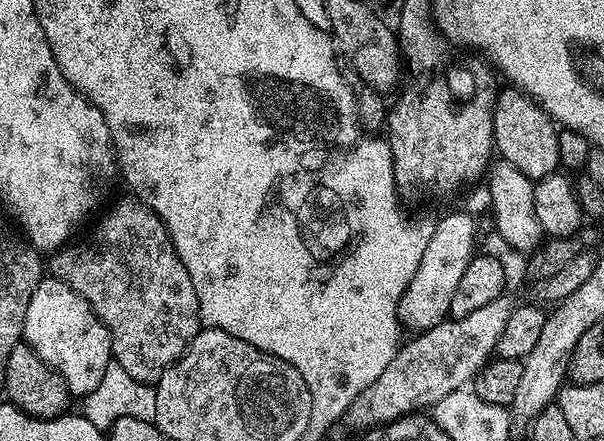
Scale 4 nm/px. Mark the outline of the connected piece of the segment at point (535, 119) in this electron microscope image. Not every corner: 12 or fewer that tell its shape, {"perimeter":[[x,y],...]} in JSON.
{"perimeter":[[515,87],[497,92],[492,143],[533,179],[560,165],[556,122]]}

